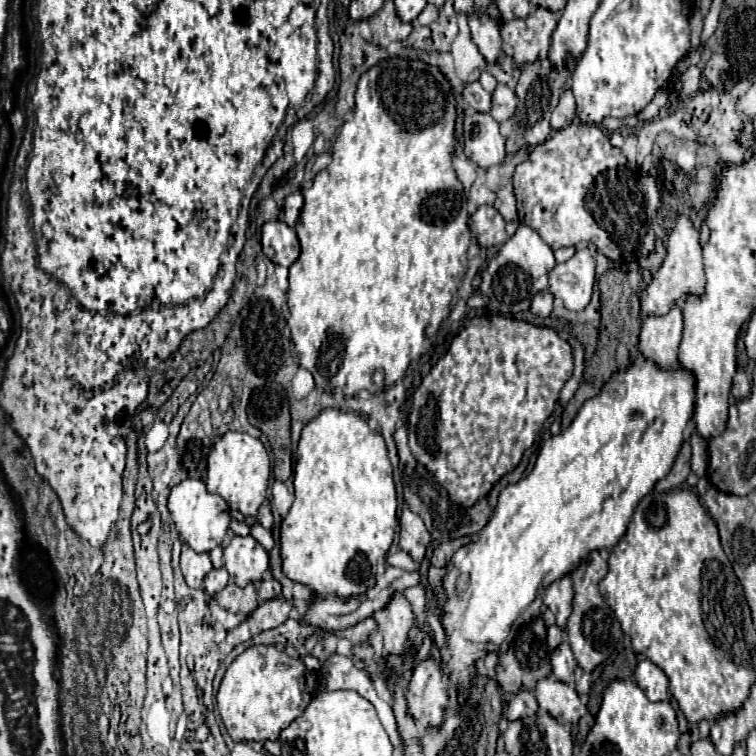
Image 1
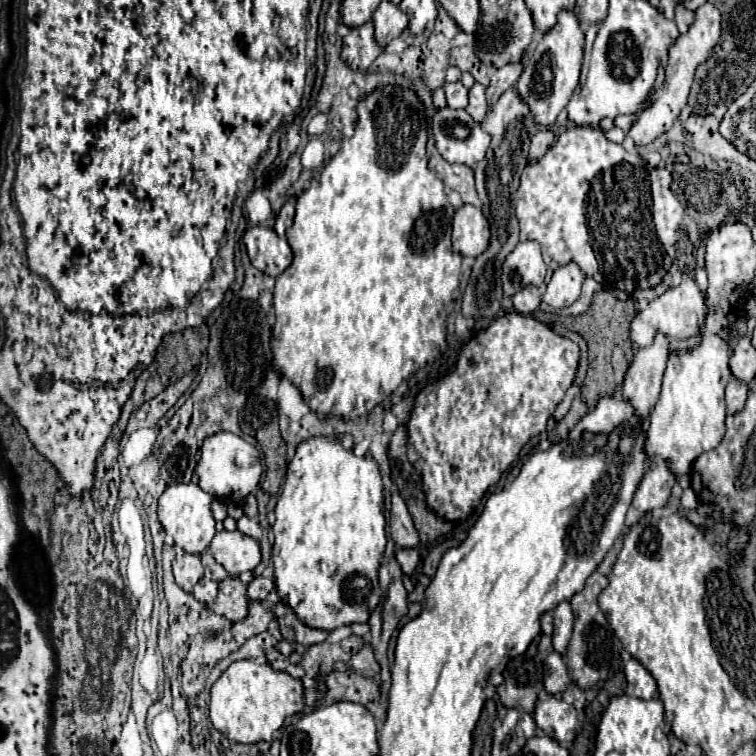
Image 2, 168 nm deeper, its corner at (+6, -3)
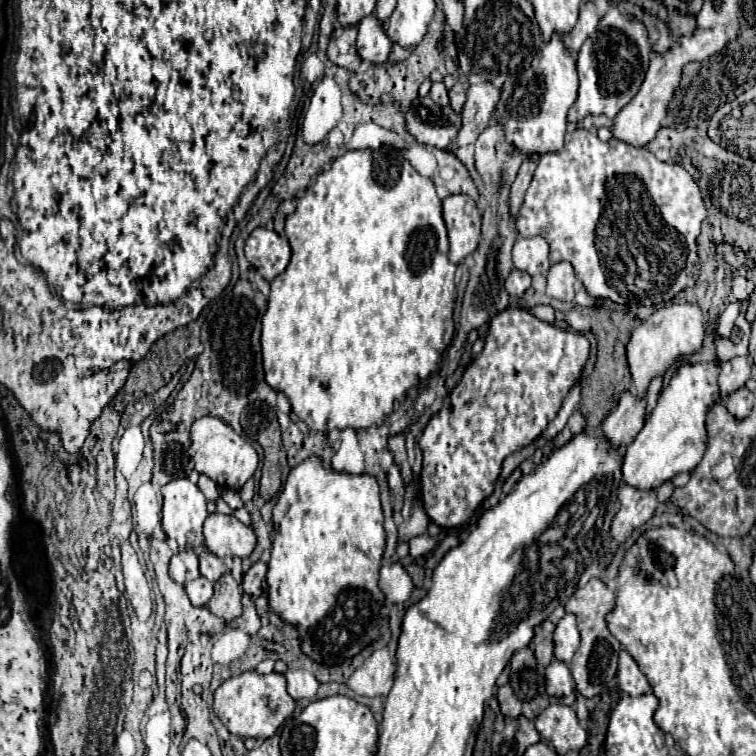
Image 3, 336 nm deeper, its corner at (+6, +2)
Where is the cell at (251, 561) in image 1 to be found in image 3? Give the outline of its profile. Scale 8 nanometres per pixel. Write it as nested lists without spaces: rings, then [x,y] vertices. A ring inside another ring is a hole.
[[[211,513],[203,525],[205,547],[217,557],[249,557],[257,545],[251,527],[243,525],[235,515]]]

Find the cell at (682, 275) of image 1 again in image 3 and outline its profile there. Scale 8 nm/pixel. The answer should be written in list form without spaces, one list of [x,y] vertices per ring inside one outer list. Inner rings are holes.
[[[661,305],[657,311],[643,323],[637,325],[637,329],[631,335],[631,341],[627,343],[627,363],[629,371],[637,389],[639,397],[647,395],[651,379],[665,375],[669,367],[675,363],[681,363],[683,357],[689,357],[697,351],[701,351],[705,339],[705,317],[699,309],[699,305]]]

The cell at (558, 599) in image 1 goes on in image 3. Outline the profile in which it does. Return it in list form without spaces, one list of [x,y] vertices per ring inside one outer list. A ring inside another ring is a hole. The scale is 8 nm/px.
[[[567,613],[555,629],[553,635],[555,641],[555,657],[563,663],[569,663],[573,659],[573,653],[579,647],[579,631],[577,631],[577,623],[575,617],[571,613]]]

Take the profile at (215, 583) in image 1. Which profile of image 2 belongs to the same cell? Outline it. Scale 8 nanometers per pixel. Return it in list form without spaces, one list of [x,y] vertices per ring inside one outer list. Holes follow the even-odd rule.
[[[201,578],[201,580],[195,584],[195,588],[193,588],[193,596],[195,596],[199,602],[205,602],[205,604],[213,602],[213,598],[217,596],[217,582]]]

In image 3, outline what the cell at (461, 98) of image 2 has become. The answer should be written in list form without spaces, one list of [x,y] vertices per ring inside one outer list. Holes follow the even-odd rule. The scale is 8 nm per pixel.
[[[433,83],[433,85],[431,85],[431,91],[429,91],[429,97],[431,97],[431,99],[437,103],[437,105],[441,105],[441,107],[449,105],[447,87],[445,87],[443,83]]]

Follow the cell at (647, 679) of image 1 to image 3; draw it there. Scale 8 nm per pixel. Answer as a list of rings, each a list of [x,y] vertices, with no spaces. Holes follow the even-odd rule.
[[[623,649],[619,655],[619,687],[629,695],[645,695],[651,691],[647,677],[641,673],[635,659]]]

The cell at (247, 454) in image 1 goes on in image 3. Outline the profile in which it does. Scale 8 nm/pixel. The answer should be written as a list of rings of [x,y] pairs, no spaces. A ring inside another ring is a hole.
[[[205,415],[191,425],[191,459],[199,473],[205,473],[223,489],[235,489],[235,491],[239,491],[253,477],[259,463],[253,445],[249,445],[219,417],[211,415]]]

